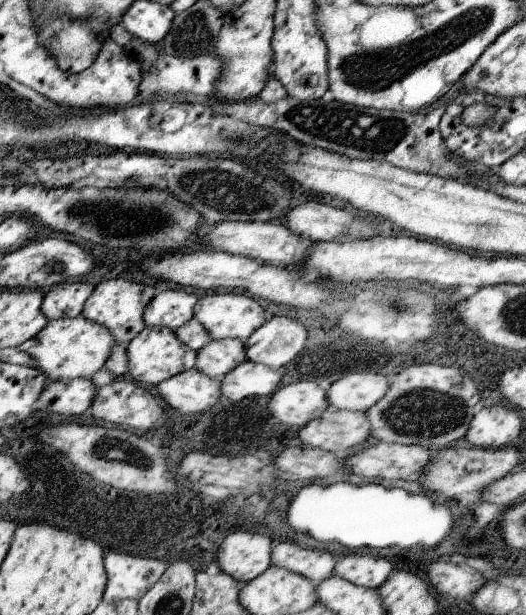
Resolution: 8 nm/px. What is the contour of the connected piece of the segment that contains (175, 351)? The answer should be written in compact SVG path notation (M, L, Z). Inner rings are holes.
M143 329L141 333L137 333L137 337L133 337L133 341L127 343L125 347L125 355L129 359L129 371L127 371L127 379L131 379L133 383L145 383L145 385L159 385L165 379L171 379L183 371L189 371L195 367L195 351L189 349L187 345L183 345L175 333L171 329Z

